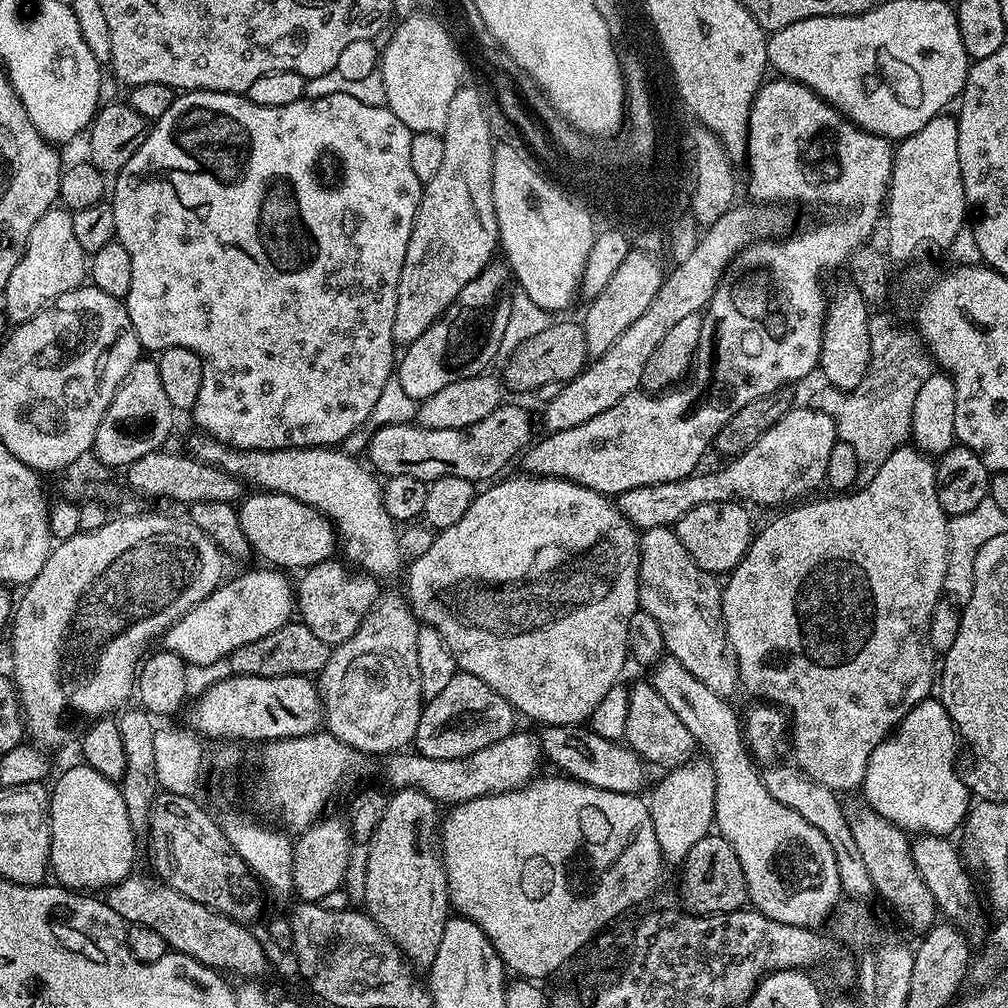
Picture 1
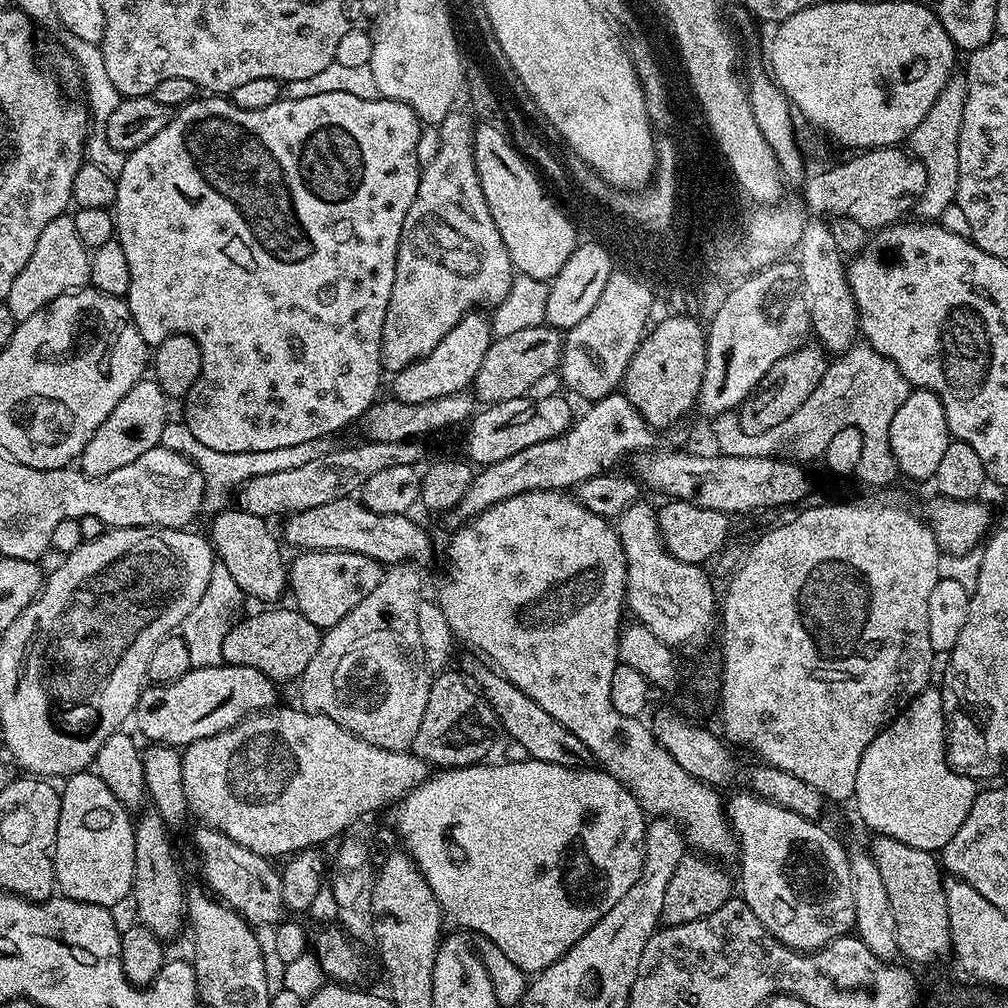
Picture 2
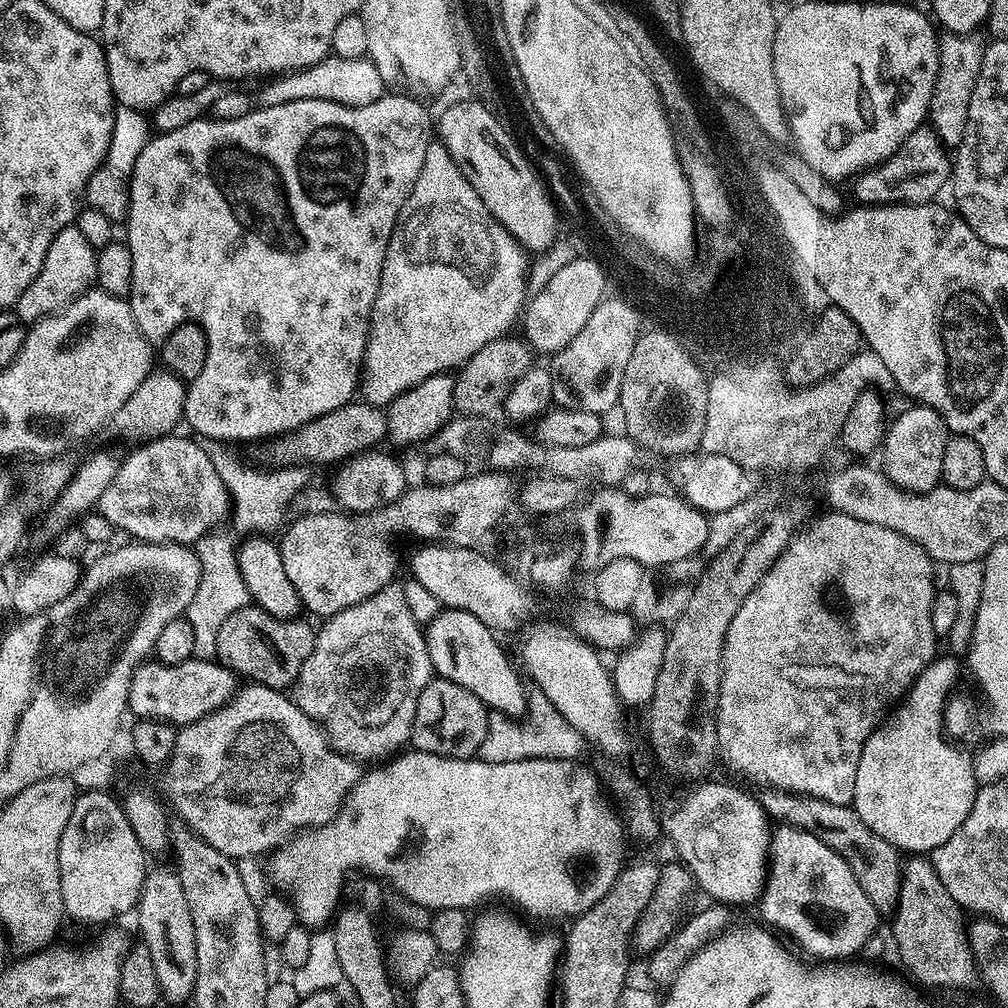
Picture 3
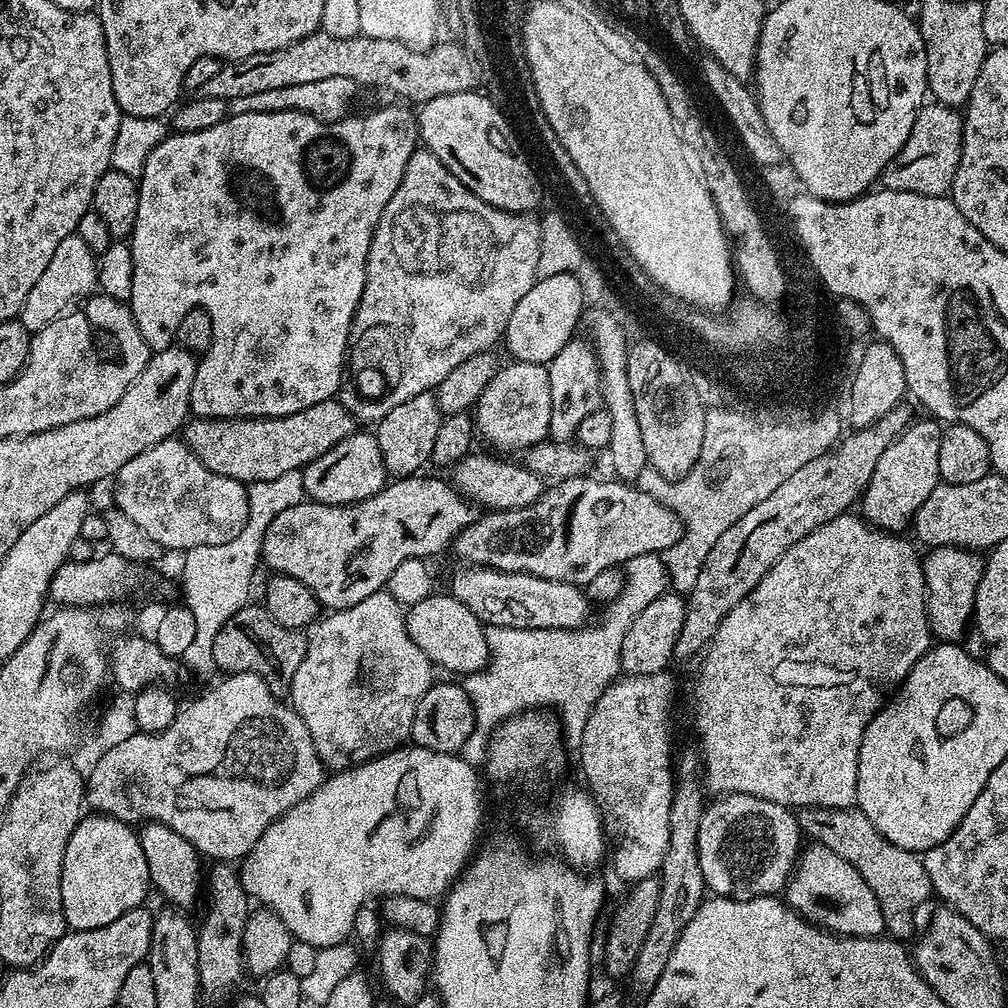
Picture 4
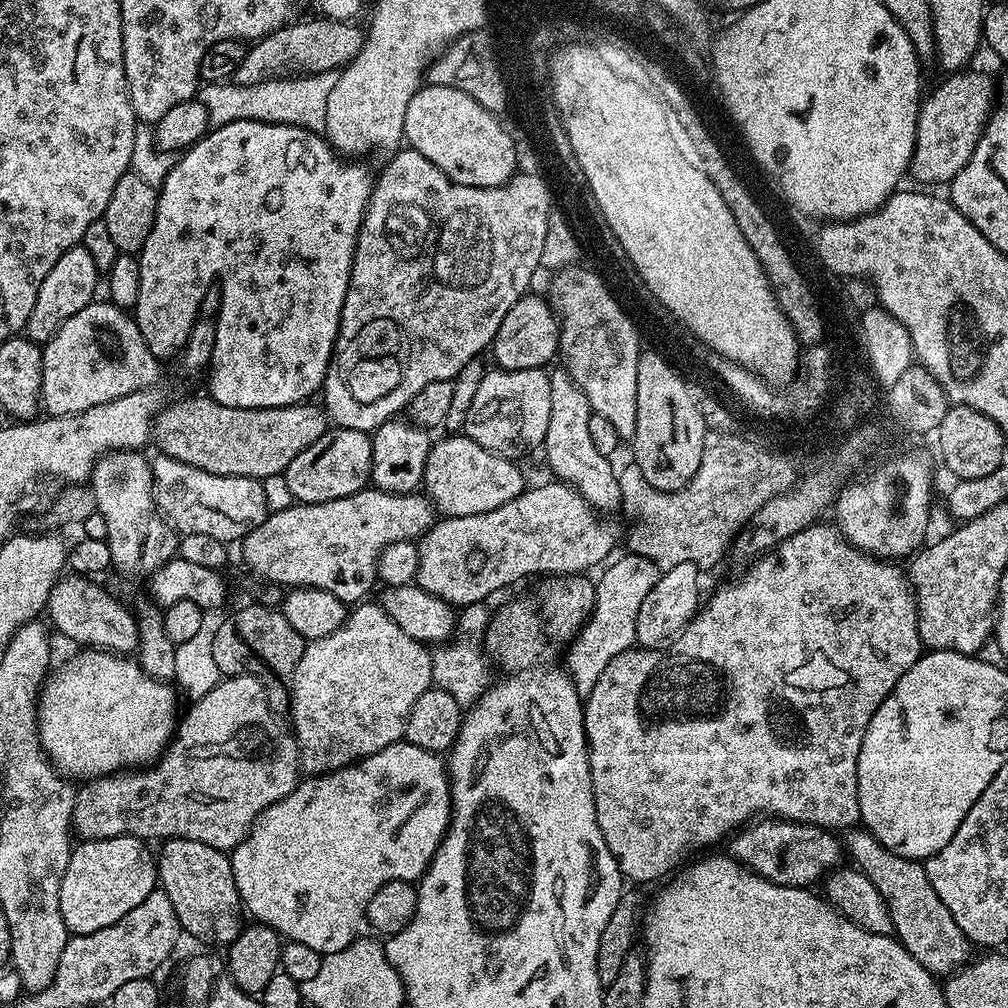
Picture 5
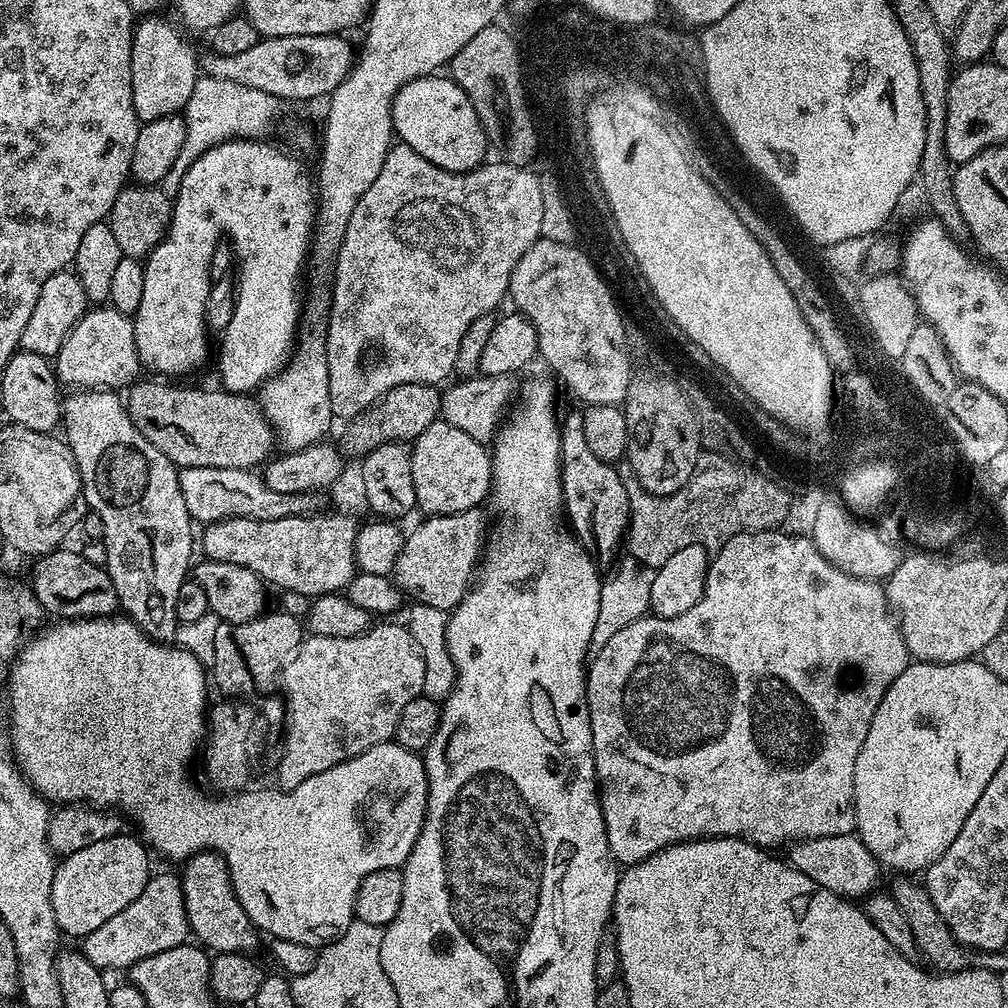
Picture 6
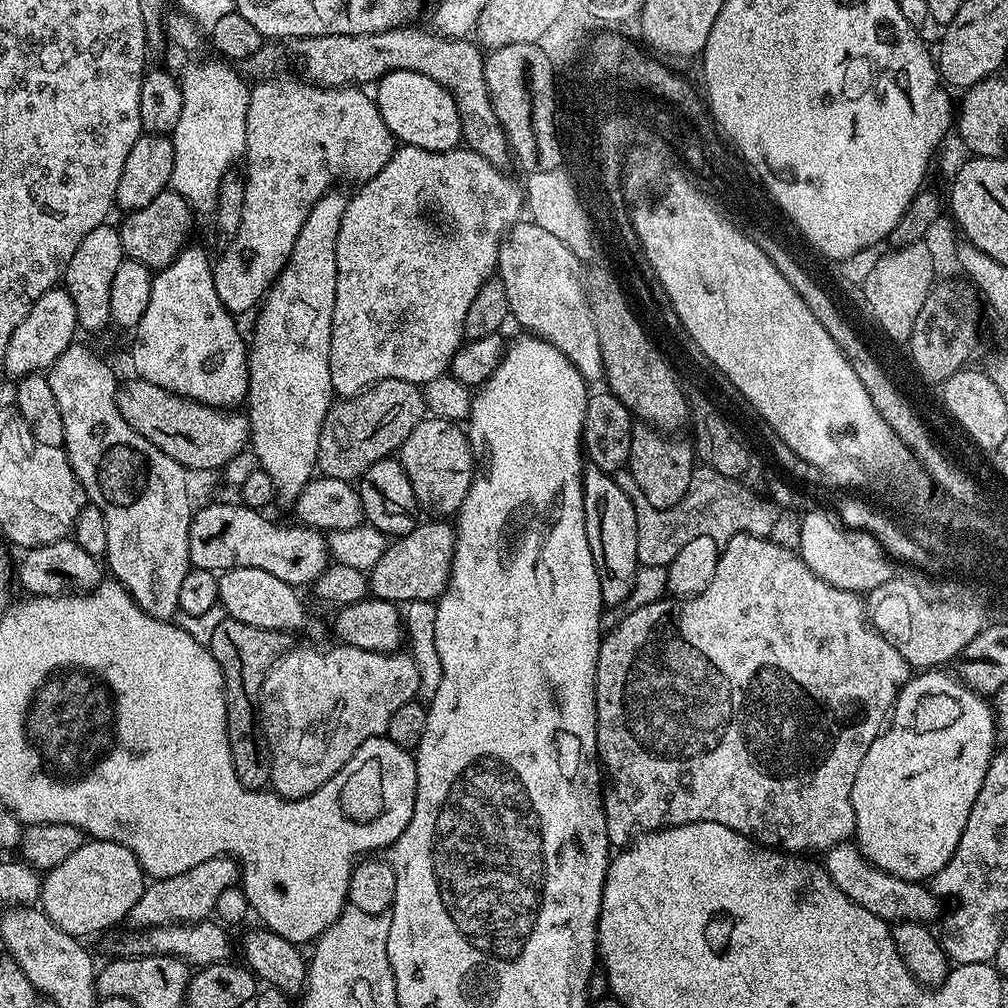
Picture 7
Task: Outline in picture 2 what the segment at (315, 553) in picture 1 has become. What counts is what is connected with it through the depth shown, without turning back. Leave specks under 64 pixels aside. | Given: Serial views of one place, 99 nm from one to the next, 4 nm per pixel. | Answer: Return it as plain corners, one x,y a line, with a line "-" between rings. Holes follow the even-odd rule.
345,498
343,500
335,500
334,502
326,502
326,506
314,506
310,510
302,510
301,512
293,512
287,517
288,520
284,524
284,536
282,532
282,540
285,545
293,544
296,550
307,550
310,552
357,552
363,556
369,556
371,560
378,561
382,566
391,566
393,564
402,564
405,562
411,562
413,565
421,566
432,556
432,544
428,541
428,536
411,520
412,516
405,514
400,515
398,513
375,513
374,510
365,508
361,501
356,498

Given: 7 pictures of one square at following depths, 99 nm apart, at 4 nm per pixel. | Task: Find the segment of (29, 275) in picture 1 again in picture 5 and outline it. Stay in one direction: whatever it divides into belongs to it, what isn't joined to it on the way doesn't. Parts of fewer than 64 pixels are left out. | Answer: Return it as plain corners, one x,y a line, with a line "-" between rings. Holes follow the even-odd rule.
77,246
66,250
58,262
54,262
50,274
42,278
42,286
38,286
38,298
34,298
34,310
30,310
26,335
29,340
47,342
60,329
66,318
74,318
78,310
97,299
96,283
102,280
102,274
94,266
94,258
90,258
90,250

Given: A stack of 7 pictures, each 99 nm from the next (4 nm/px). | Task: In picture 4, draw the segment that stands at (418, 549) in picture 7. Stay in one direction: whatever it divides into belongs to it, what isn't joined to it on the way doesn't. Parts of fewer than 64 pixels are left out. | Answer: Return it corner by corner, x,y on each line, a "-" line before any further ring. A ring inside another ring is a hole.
585,474
557,480
545,487
544,493
530,506
481,515
456,535
450,545
451,551
456,551
460,562
468,566
493,568
499,572
525,572
554,582
585,586
598,579
607,568
615,564
622,566
638,554
663,554
684,535
684,523
648,492
616,478
591,480
590,477

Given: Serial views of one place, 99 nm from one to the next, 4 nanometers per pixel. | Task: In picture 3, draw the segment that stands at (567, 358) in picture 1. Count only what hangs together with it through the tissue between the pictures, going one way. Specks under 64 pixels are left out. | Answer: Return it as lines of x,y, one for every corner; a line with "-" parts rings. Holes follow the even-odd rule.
509,334
499,336
494,342
486,342
482,350
478,350
464,364
460,365
455,377
456,385
452,391
452,406
462,416
488,416
504,403
512,383
528,371
530,349
523,339

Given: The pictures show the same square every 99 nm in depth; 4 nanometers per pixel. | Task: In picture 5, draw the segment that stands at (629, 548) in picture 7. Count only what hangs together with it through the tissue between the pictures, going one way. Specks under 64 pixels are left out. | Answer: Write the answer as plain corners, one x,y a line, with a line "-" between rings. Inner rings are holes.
556,367
550,372
550,422
546,425
542,453
548,459
548,468
556,475
553,477
557,481
571,484
597,512
612,514
615,508
621,507
622,490
617,469
612,469
613,461
609,457
598,454
590,438
590,418
594,413
586,394
563,367

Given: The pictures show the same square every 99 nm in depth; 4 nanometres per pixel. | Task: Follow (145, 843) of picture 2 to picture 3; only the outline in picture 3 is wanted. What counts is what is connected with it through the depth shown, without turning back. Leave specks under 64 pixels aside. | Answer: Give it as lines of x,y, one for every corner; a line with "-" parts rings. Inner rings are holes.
175,871
152,872
144,877
144,885
140,891
140,903
134,909
134,917
140,923
142,943
150,950
150,958
154,958
154,970
158,974
160,995
172,1004
188,1004
192,998
196,981
196,943
194,942
194,918
190,918
190,906
186,902
186,890
182,890
182,882

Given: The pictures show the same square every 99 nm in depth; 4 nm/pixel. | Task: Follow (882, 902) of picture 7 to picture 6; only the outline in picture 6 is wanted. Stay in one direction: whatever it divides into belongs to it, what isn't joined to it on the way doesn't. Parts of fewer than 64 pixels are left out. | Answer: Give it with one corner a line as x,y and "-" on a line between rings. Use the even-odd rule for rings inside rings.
855,834
802,840
791,845
787,852
787,863
791,864
793,868
797,868
802,874
806,874
806,878
814,878
814,882
818,882
818,886
826,886
826,890
834,890
834,894
839,896
867,898
881,887
882,865
874,853

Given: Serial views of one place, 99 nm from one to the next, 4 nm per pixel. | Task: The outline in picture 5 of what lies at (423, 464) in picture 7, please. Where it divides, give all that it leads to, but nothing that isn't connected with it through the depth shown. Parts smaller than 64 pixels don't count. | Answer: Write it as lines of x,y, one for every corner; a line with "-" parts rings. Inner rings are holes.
448,434
445,440
437,439
426,458
423,495
432,502
433,509
441,517
486,514
486,510
498,510
526,491
520,464
502,458
474,442
463,434

